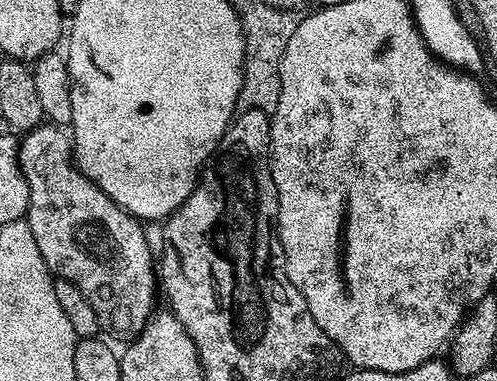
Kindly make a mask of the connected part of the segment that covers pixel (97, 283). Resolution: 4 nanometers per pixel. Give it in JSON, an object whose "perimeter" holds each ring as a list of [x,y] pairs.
{"perimeter":[[[43,123],[31,129],[21,138],[18,148],[18,162],[22,164],[22,174],[28,185],[28,195],[30,196],[30,206],[26,212],[25,221],[32,227],[32,236],[36,238],[36,247],[40,247],[40,255],[44,255],[44,263],[50,268],[51,273],[57,275],[61,280],[68,283],[76,283],[76,287],[80,287],[80,295],[84,295],[84,299],[88,299],[88,303],[92,307],[92,311],[96,311],[99,322],[103,326],[111,325],[118,333],[130,333],[136,335],[146,326],[146,320],[155,312],[154,306],[154,289],[156,293],[156,253],[150,250],[150,241],[146,238],[143,222],[137,217],[133,217],[130,213],[126,213],[112,199],[108,199],[108,195],[104,195],[104,191],[100,191],[98,187],[89,181],[82,172],[78,170],[78,166],[72,156],[72,141],[69,136],[66,137],[61,128],[53,123]]]}

